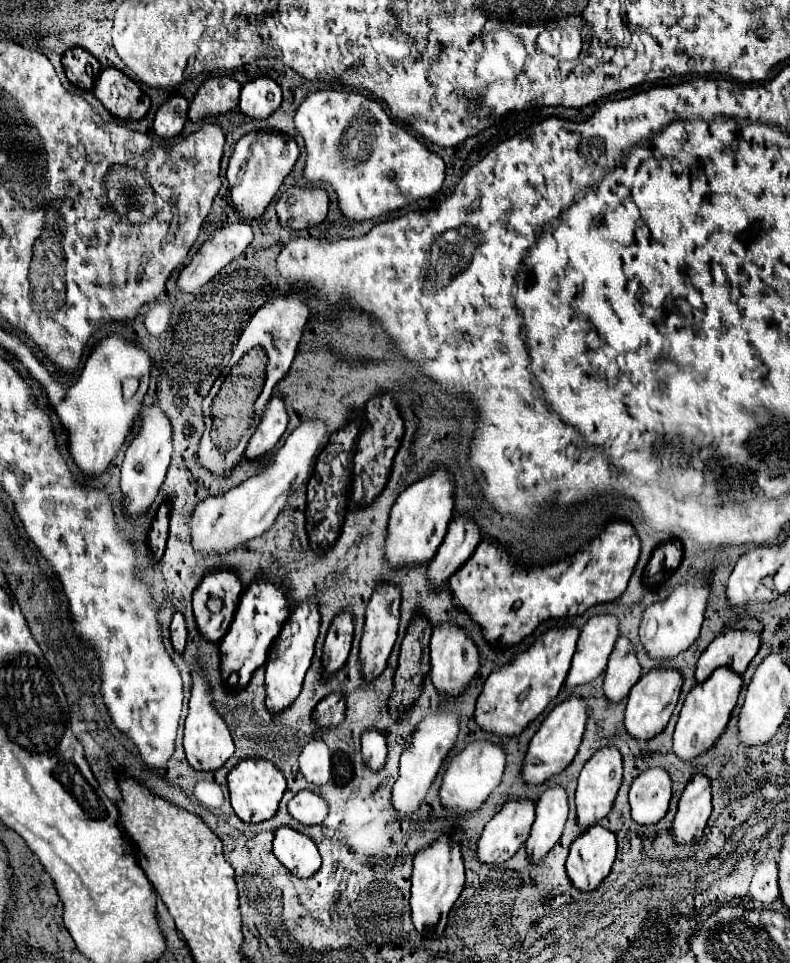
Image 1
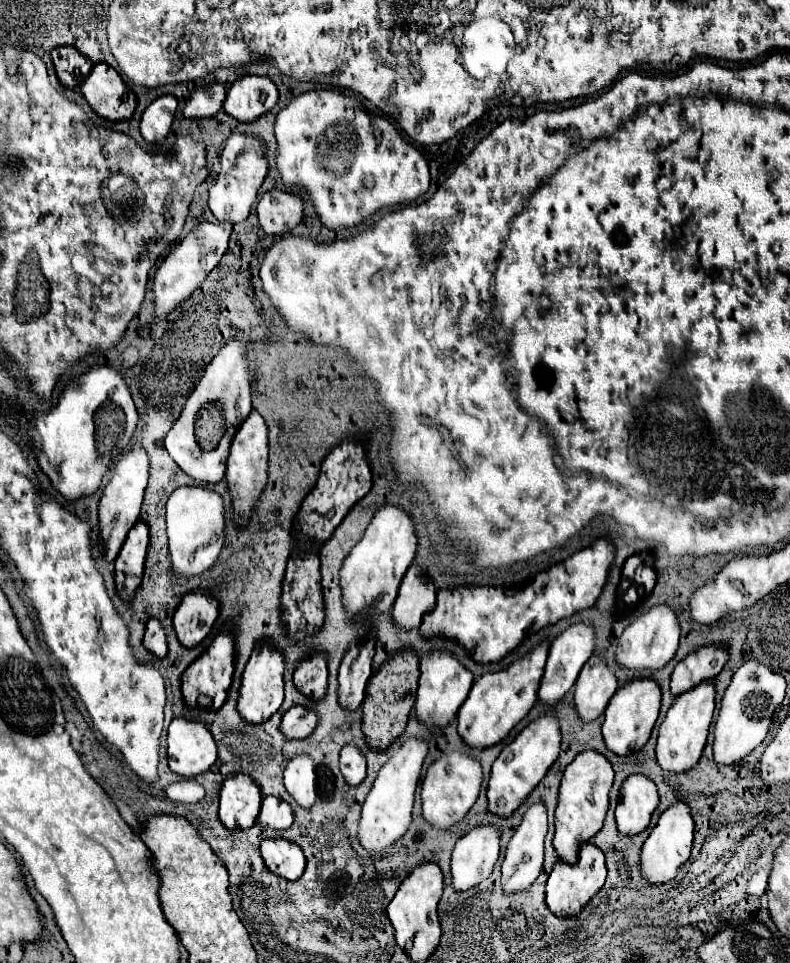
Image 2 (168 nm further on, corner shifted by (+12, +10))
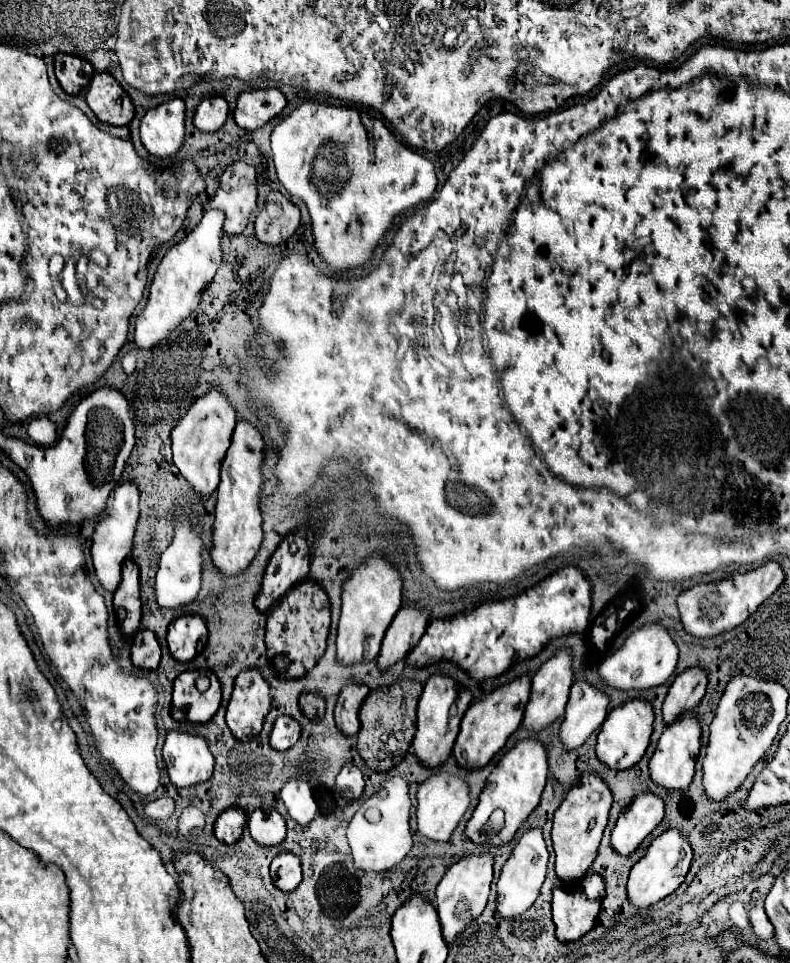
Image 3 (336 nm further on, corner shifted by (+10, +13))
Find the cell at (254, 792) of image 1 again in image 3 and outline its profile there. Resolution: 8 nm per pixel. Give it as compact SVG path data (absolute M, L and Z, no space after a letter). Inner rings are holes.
M227 809L217 817L213 833L219 841L231 845L231 843L239 841L245 823L247 823L247 815L241 809Z

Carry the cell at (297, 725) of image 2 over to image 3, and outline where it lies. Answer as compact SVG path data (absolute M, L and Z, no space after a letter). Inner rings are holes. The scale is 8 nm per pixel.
M281 715L281 717L277 717L277 721L273 725L269 743L275 751L287 751L289 747L293 747L297 743L299 733L301 733L299 723L291 721L291 717L287 717L287 715Z

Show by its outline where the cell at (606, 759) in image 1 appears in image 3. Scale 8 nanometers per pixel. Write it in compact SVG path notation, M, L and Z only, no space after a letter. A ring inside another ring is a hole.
M583 773L581 783L573 785L553 817L553 847L557 853L555 871L563 883L579 883L597 857L597 849L611 809L611 791L593 773Z

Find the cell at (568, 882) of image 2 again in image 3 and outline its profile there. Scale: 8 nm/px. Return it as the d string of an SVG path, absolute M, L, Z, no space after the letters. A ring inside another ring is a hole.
M587 875L579 881L579 885L559 885L559 889L553 891L555 935L561 943L577 941L595 927L603 901L603 889L603 877Z

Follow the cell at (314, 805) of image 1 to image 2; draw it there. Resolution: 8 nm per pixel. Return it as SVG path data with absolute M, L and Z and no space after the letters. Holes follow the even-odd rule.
M265 796L257 822L277 830L285 830L293 824L293 808L277 796Z

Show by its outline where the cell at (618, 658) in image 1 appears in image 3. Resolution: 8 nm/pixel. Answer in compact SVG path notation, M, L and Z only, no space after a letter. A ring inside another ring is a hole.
M577 681L571 687L571 695L565 707L565 719L559 729L565 751L581 747L587 737L597 731L607 717L609 697L593 689L585 681Z

